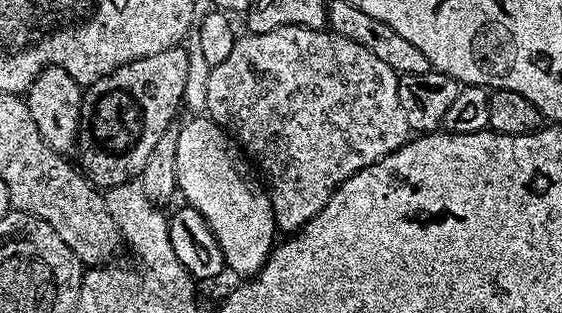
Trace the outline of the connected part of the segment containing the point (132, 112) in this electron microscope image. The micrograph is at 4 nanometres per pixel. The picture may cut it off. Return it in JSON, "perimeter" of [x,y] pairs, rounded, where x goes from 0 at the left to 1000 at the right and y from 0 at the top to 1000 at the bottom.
{"perimeter":[[[313,147],[217,204],[146,284],[148,323],[141,342],[137,450],[142,511],[139,521],[171,601],[189,607],[205,601],[210,588],[230,588],[254,553],[258,518],[265,518],[265,492],[272,492],[272,466],[279,466],[279,441],[286,441],[286,428],[294,425],[295,409],[313,380],[311,355],[320,355],[331,249],[342,220],[343,201],[333,182],[331,160],[326,147]]]}

